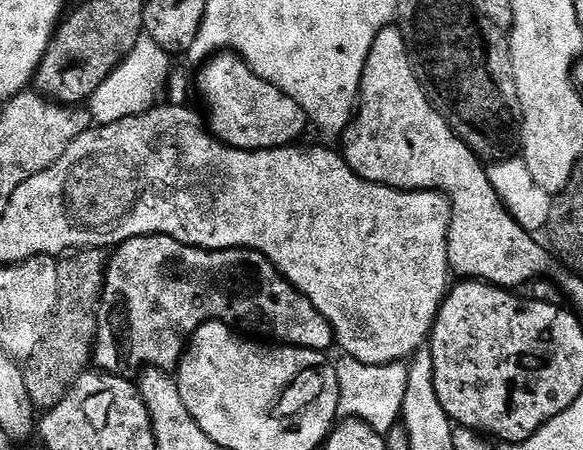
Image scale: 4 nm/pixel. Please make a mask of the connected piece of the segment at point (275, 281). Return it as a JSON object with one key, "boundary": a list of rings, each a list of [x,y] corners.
{"boundary":[[[140,235],[134,239],[129,239],[112,252],[111,258],[108,260],[105,268],[105,288],[97,305],[97,342],[93,344],[92,362],[96,364],[102,372],[122,377],[128,376],[130,374],[128,371],[137,373],[142,369],[172,372],[177,364],[181,362],[181,356],[185,353],[189,336],[196,333],[205,323],[214,321],[228,323],[230,327],[240,329],[245,333],[258,331],[258,333],[261,334],[258,336],[261,337],[274,335],[274,337],[277,338],[274,340],[276,340],[278,344],[288,345],[290,347],[306,347],[312,351],[325,353],[330,350],[328,348],[329,346],[331,348],[334,346],[333,326],[326,321],[323,313],[319,313],[319,309],[315,309],[315,305],[311,305],[308,297],[303,293],[299,293],[299,289],[292,287],[290,283],[282,277],[279,269],[275,269],[275,265],[271,265],[271,261],[267,257],[263,257],[263,253],[241,251],[237,247],[230,251],[202,251],[197,249],[192,252],[193,259],[197,262],[197,271],[189,271],[189,255],[191,255],[191,248],[189,248],[186,243],[180,243],[166,235]]]}

